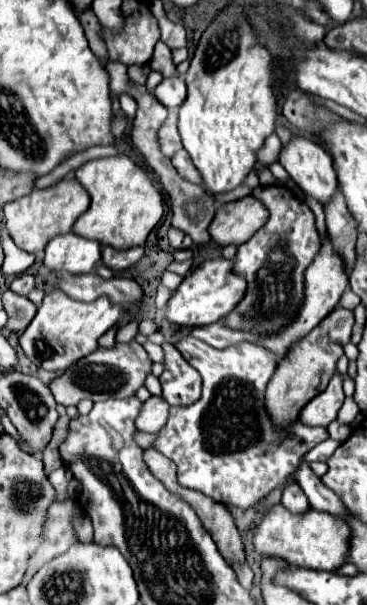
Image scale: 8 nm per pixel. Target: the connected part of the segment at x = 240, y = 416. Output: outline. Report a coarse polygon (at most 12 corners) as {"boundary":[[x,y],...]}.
{"boundary":[[244,342],[176,348],[202,396],[154,448],[180,486],[240,508],[296,472],[328,430],[274,428],[276,356]]}

